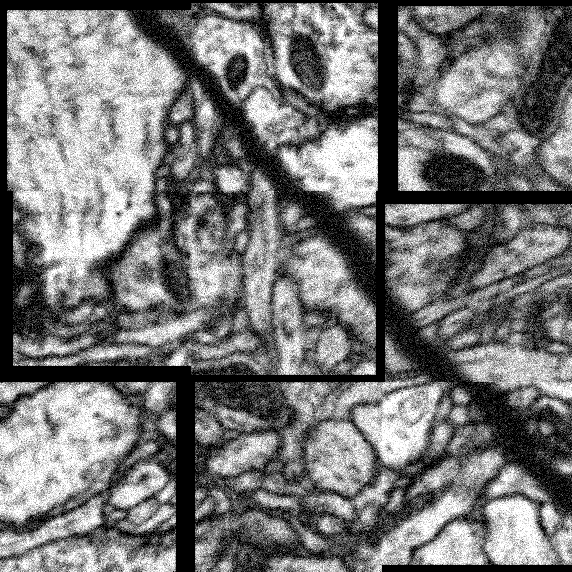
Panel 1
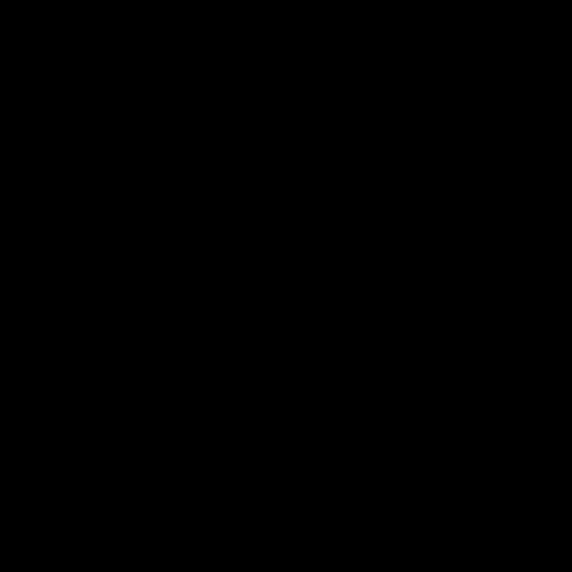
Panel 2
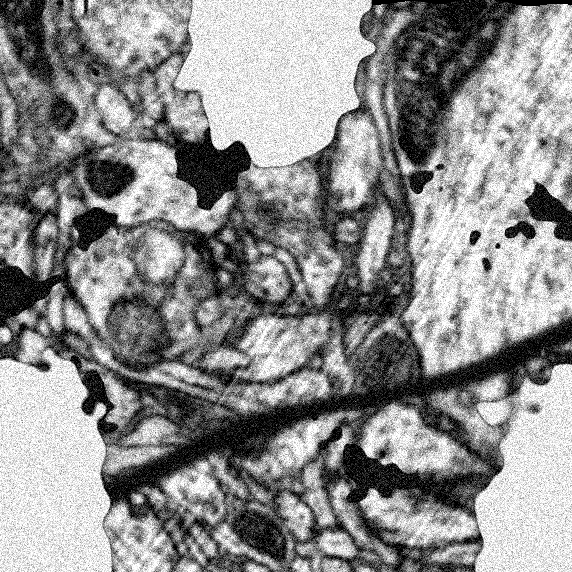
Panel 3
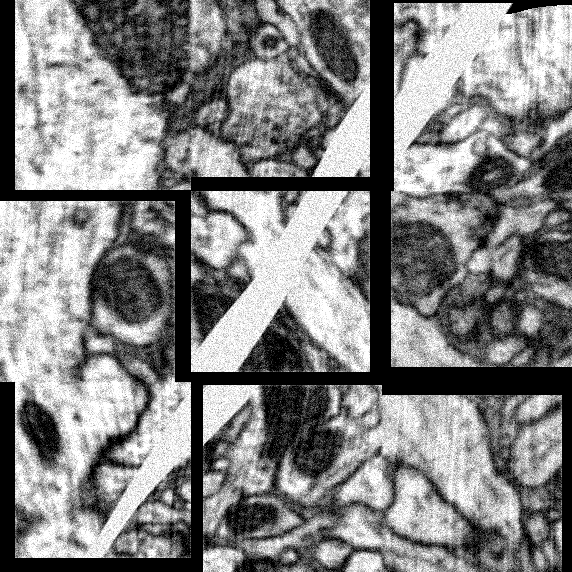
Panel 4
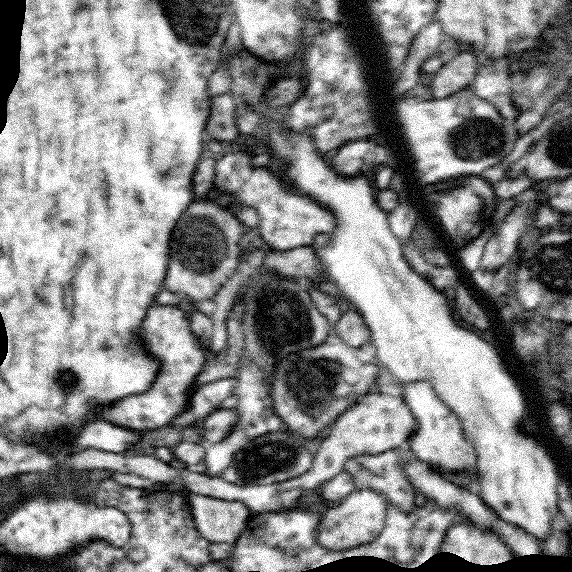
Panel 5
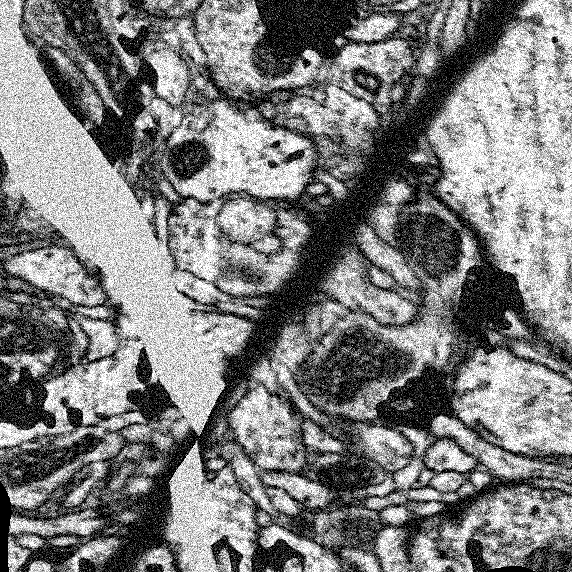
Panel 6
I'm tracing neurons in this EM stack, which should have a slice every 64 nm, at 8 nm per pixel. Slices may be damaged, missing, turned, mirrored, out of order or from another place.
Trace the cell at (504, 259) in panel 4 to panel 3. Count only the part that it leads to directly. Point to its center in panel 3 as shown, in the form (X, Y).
(46, 232)

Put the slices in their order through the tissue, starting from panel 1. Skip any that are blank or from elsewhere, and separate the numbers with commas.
1, 6, 3, 5, 4

